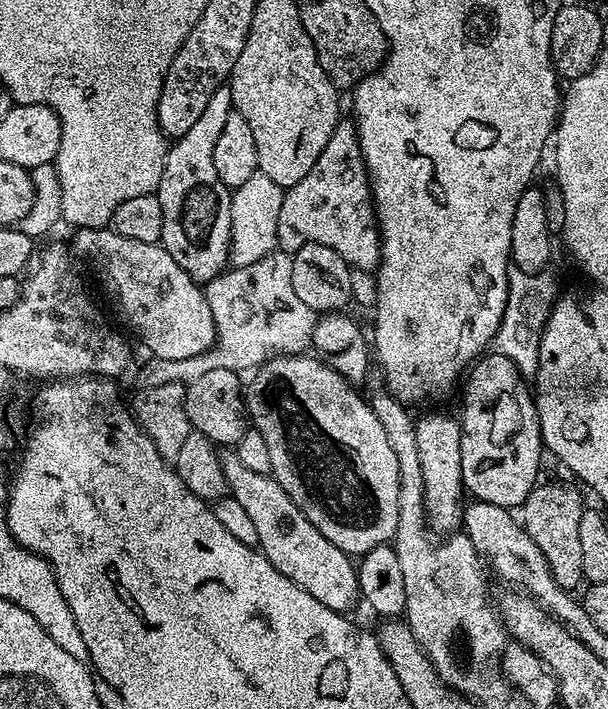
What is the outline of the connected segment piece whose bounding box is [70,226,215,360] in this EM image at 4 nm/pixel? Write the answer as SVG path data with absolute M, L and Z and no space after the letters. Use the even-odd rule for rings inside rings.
M108 226L77 228L74 235L71 251L77 257L92 260L105 290L116 299L117 310L155 359L187 359L207 351L215 339L215 322L205 289L170 258L163 243L137 242L135 238L119 236Z

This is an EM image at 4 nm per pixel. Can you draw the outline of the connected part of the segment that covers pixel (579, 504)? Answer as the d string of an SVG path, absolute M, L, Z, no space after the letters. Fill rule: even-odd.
M537 483L528 497L524 499L522 523L524 529L530 534L530 538L534 538L534 546L542 550L550 568L550 574L554 576L554 582L558 582L558 586L563 588L576 590L576 587L577 589L581 587L584 580L582 545L578 526L582 522L586 501L580 497L579 490L581 489L575 483L572 484Z

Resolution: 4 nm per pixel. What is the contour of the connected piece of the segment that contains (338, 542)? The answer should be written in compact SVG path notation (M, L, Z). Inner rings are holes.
M273 355L255 369L256 377L246 388L248 419L251 427L262 434L266 446L270 446L271 476L290 494L294 506L298 506L338 550L359 558L380 544L395 541L400 489L398 458L394 458L386 430L382 430L378 418L374 418L367 399L361 393L359 396L352 389L355 387L323 359L308 355Z

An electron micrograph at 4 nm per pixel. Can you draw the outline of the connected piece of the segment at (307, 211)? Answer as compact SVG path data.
M355 123L337 124L330 142L326 142L326 150L310 166L310 174L285 191L282 210L278 210L276 243L279 251L289 254L303 244L330 246L352 268L372 272L380 267L380 226L376 223L372 184L364 169Z

